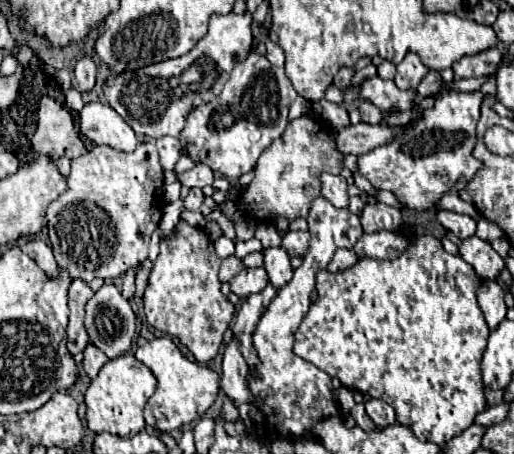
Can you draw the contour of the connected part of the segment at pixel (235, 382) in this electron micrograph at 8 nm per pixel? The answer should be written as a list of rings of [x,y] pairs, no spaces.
[[[231,339],[227,343],[225,355],[223,355],[221,389],[233,401],[235,407],[239,407],[241,403],[251,403],[253,401],[251,389],[247,387],[247,373],[249,373],[249,367],[247,367],[243,355],[239,353],[237,339]]]

